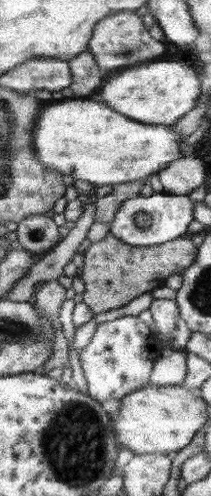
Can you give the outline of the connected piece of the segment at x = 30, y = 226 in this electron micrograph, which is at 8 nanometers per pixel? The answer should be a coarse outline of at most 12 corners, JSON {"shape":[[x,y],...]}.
{"shape":[[42,214],[18,223],[16,241],[43,254],[60,241],[59,227]]}

